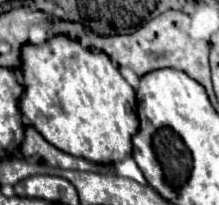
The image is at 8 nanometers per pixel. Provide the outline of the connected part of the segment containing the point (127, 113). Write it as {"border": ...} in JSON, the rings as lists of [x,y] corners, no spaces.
{"border":[[[52,37],[40,45],[26,45],[22,49],[22,83],[26,87],[20,99],[20,111],[32,121],[32,127],[54,147],[74,157],[98,165],[114,165],[132,155],[132,137],[138,133],[140,119],[136,113],[136,93],[112,65],[104,53],[84,49],[78,41],[68,37]]]}

